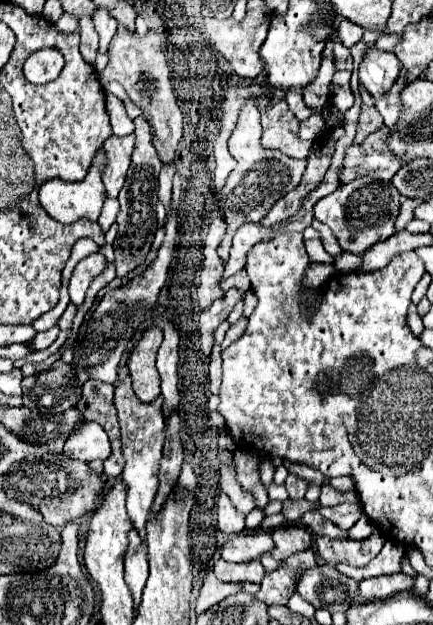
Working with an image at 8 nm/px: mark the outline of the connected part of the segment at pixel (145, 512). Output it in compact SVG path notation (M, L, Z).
M126 376L126 380L118 384L114 390L114 406L118 410L118 420L122 430L122 454L126 460L122 480L128 488L128 498L126 498L128 518L132 526L138 530L142 542L146 542L146 522L152 510L154 496L158 492L158 468L162 460L162 444L164 444L164 428L166 428L160 410L160 396L150 404L140 402L132 392L130 376Z

